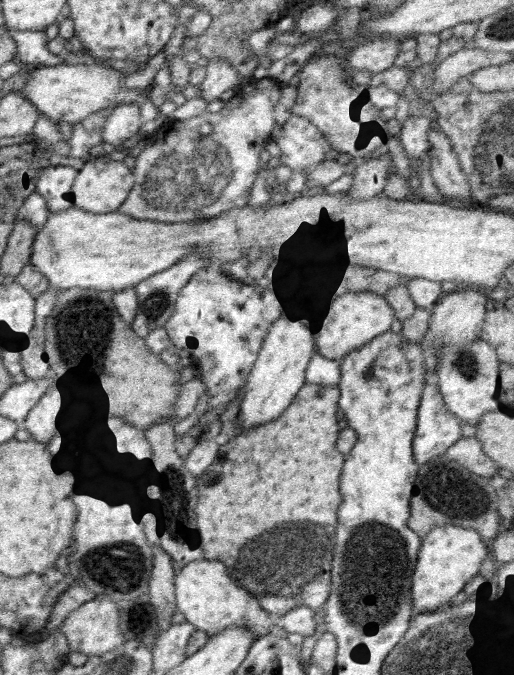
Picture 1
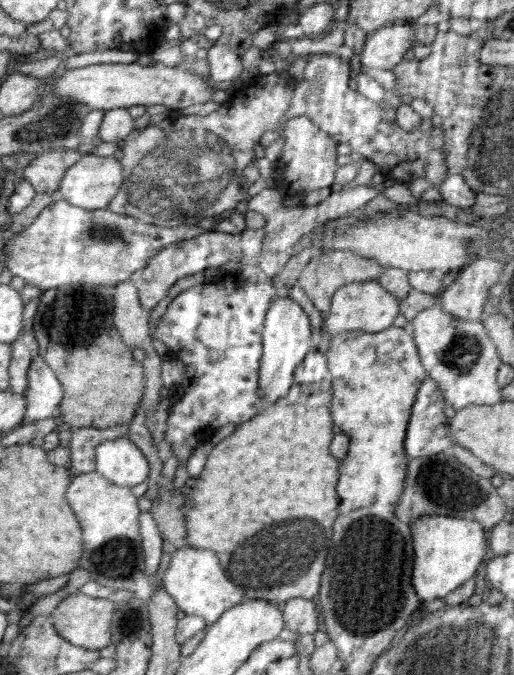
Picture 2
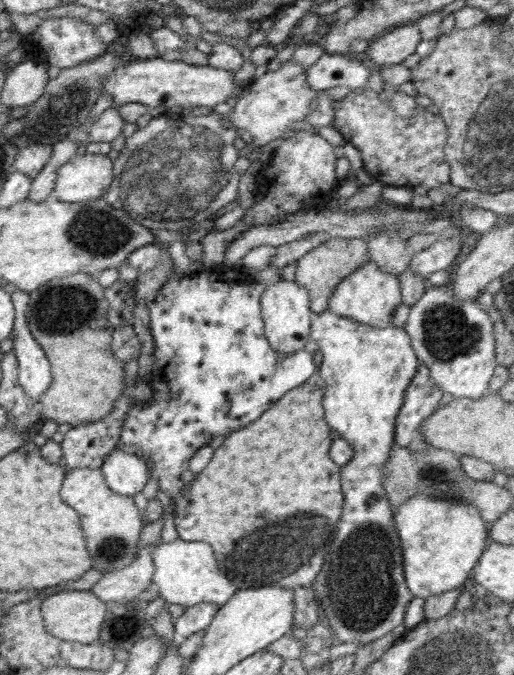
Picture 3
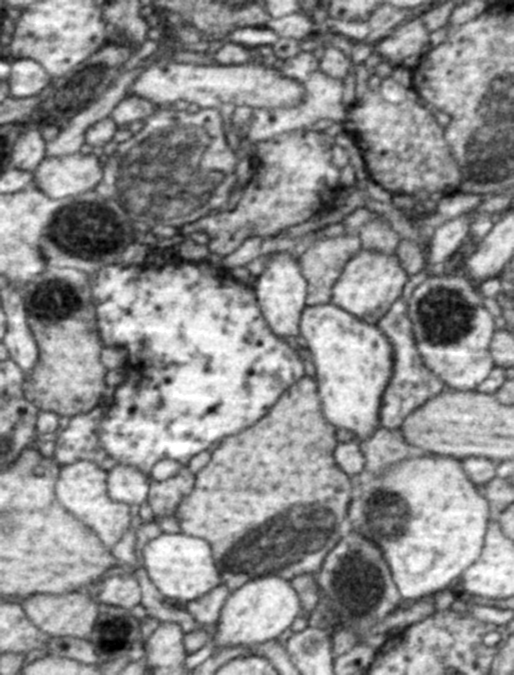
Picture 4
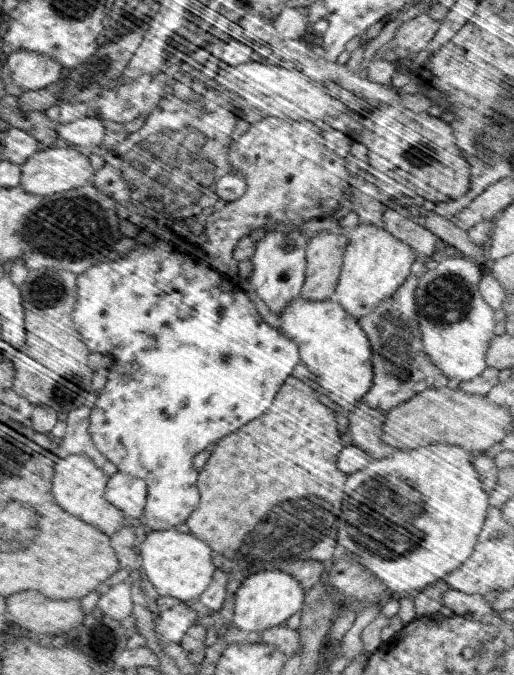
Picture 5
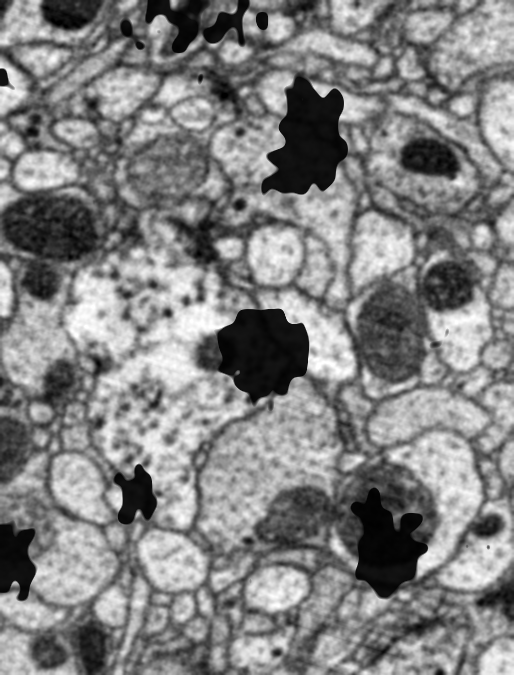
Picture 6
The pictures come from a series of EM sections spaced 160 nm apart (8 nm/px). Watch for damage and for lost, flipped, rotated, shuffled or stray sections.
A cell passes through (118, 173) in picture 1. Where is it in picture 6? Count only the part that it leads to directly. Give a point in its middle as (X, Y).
(33, 171)

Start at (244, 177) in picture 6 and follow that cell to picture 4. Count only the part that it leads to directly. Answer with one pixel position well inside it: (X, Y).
(293, 179)

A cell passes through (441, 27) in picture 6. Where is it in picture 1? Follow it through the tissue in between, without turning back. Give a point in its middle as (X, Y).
(378, 55)

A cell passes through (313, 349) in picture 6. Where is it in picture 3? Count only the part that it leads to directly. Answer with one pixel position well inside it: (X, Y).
(363, 584)

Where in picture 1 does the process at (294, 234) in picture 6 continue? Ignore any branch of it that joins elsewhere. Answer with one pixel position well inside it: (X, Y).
(279, 376)

